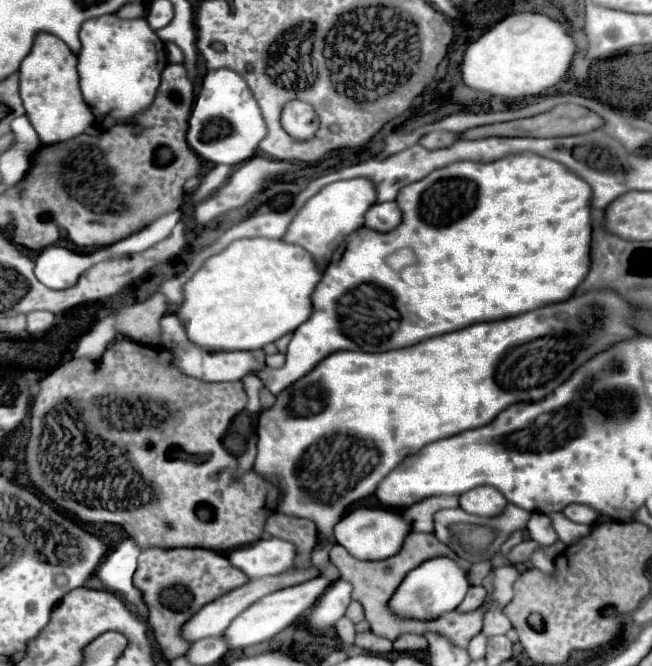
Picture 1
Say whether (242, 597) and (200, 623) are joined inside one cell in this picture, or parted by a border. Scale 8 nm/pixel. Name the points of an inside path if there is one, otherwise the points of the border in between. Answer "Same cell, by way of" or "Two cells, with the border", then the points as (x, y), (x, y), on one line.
Same cell, by way of (221, 618)

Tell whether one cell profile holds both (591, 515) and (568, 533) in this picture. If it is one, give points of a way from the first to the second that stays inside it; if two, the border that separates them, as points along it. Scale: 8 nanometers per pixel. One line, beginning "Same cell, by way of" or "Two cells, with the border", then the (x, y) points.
Two cells, with the border (563, 511), (563, 514), (573, 522), (579, 524), (592, 525)

